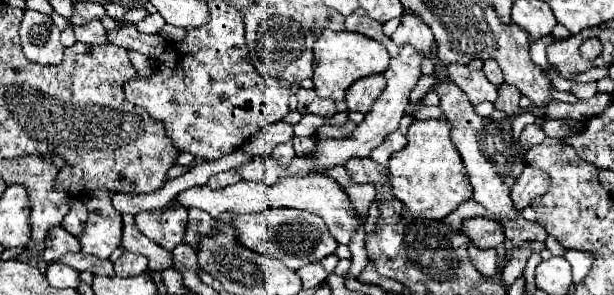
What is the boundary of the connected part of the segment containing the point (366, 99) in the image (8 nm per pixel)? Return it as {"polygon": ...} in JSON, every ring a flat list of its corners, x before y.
{"polygon":[[375,74,375,78,363,78,361,82,349,86,345,98,347,108,351,112,367,114,383,90,385,90,385,78,381,74]]}

